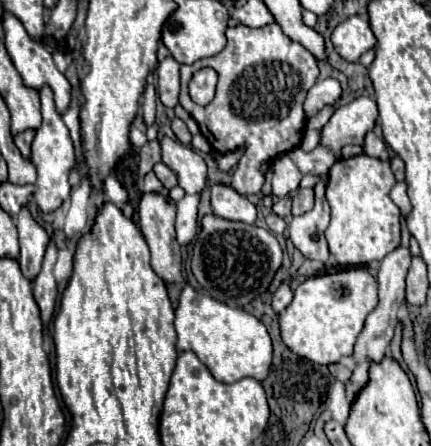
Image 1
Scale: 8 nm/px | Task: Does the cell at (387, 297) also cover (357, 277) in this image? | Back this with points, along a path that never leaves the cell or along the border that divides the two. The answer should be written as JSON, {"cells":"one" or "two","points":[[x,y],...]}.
{"cells":"two","points":[[352,357],[358,336],[364,329],[366,318],[378,305],[377,291],[379,286],[375,276]]}

